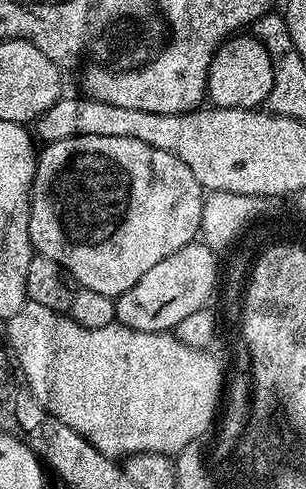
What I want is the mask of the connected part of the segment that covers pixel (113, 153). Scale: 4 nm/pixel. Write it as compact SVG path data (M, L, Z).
M114 135L71 137L61 141L47 142L43 148L39 150L36 158L36 170L32 180L30 243L39 256L54 259L54 263L63 267L65 273L79 288L99 291L102 295L110 295L114 299L121 297L123 293L130 291L130 287L134 287L134 283L138 283L138 279L142 279L142 275L146 275L146 271L150 271L150 267L162 263L162 259L166 259L166 255L174 255L174 251L178 251L178 247L189 245L191 241L197 240L206 191L198 183L198 179L194 179L190 167L186 167L186 163L182 163L182 159L170 155L170 151L150 147L150 143L138 143L138 139L118 139Z

